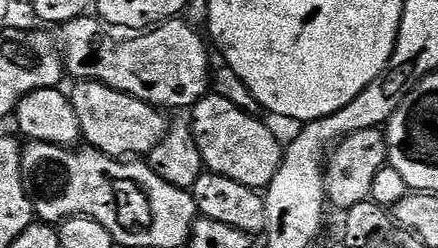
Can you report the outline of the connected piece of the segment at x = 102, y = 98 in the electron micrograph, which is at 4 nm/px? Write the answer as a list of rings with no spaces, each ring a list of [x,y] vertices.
[[[84,80],[73,85],[70,101],[80,122],[82,140],[89,147],[115,158],[142,158],[153,150],[167,134],[168,123],[161,111],[140,98],[124,94],[97,80]]]

